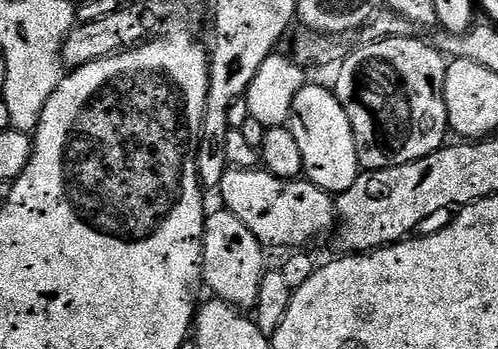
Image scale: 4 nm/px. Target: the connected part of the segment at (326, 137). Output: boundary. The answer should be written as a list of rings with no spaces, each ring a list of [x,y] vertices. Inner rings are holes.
[[[315,82],[305,85],[297,94],[297,98],[293,98],[289,127],[301,149],[306,179],[312,184],[326,192],[338,194],[349,190],[349,186],[357,182],[361,169],[353,130],[349,126],[349,118],[341,102],[330,87],[322,88]]]

